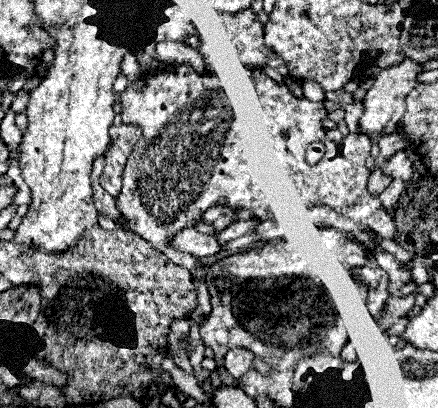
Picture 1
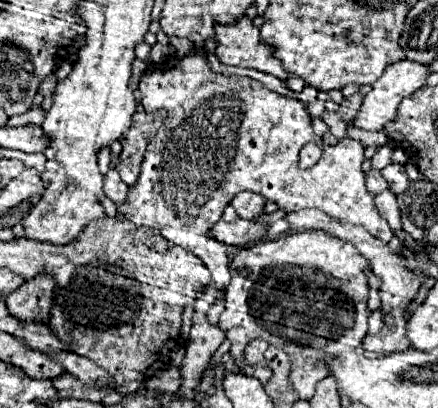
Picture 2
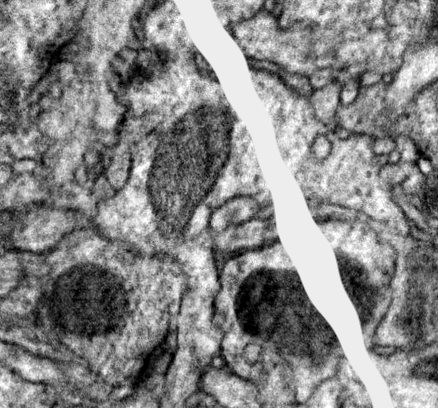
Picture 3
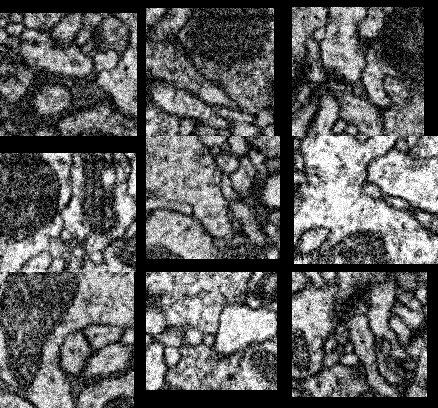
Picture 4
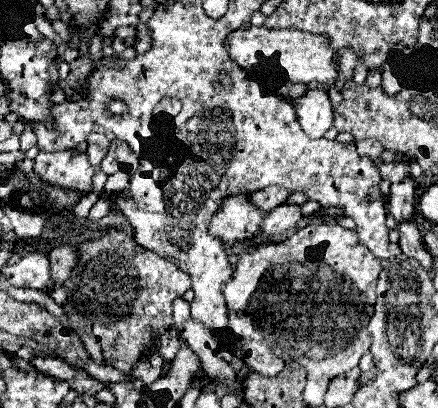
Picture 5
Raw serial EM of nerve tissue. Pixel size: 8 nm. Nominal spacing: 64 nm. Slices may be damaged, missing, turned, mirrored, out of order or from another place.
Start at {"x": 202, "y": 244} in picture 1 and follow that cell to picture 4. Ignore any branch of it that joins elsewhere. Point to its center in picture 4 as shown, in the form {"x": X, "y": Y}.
{"x": 107, "y": 362}

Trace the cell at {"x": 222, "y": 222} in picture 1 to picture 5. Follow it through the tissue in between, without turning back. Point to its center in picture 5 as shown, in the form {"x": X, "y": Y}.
{"x": 267, "y": 199}

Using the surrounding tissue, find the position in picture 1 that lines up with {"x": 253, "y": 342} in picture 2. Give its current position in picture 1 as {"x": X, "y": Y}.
{"x": 238, "y": 350}

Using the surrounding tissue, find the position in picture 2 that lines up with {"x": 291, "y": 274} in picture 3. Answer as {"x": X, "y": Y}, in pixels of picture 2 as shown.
{"x": 307, "y": 266}

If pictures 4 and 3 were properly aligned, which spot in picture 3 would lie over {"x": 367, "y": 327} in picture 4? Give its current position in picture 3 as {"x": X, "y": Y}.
{"x": 73, "y": 73}

